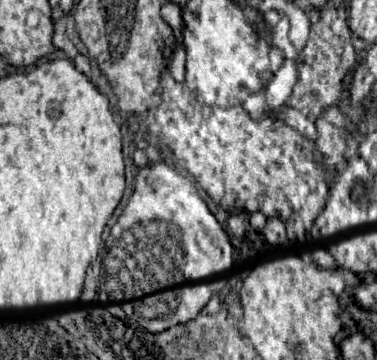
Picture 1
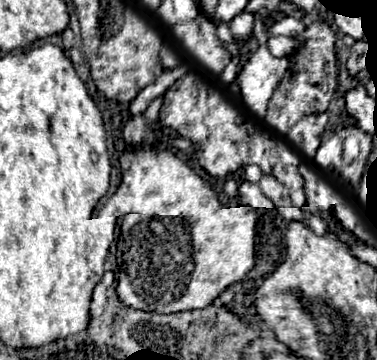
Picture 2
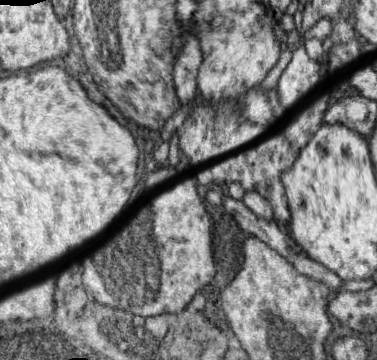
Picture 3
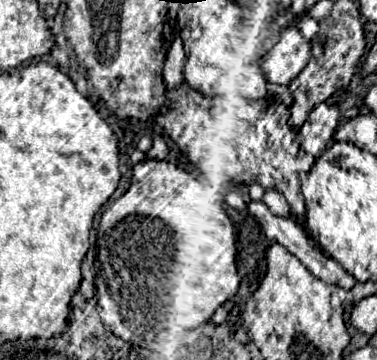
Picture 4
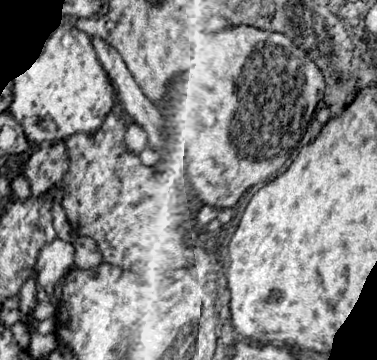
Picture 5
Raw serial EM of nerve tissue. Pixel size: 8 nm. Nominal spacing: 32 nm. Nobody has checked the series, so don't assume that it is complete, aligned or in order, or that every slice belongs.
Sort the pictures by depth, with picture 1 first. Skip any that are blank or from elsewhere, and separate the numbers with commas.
1, 5, 4, 3, 2

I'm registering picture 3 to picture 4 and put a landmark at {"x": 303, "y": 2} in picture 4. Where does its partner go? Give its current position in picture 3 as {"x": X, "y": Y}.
{"x": 309, "y": 19}

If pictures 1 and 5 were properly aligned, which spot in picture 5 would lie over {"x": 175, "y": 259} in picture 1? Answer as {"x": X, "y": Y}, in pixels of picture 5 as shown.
{"x": 239, "y": 113}

